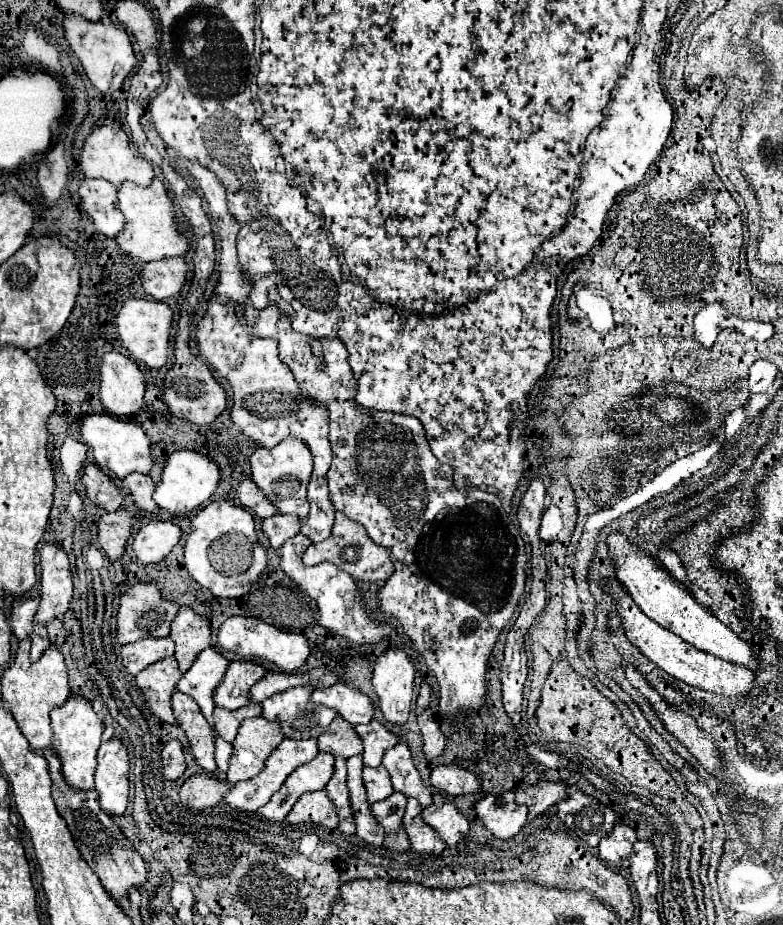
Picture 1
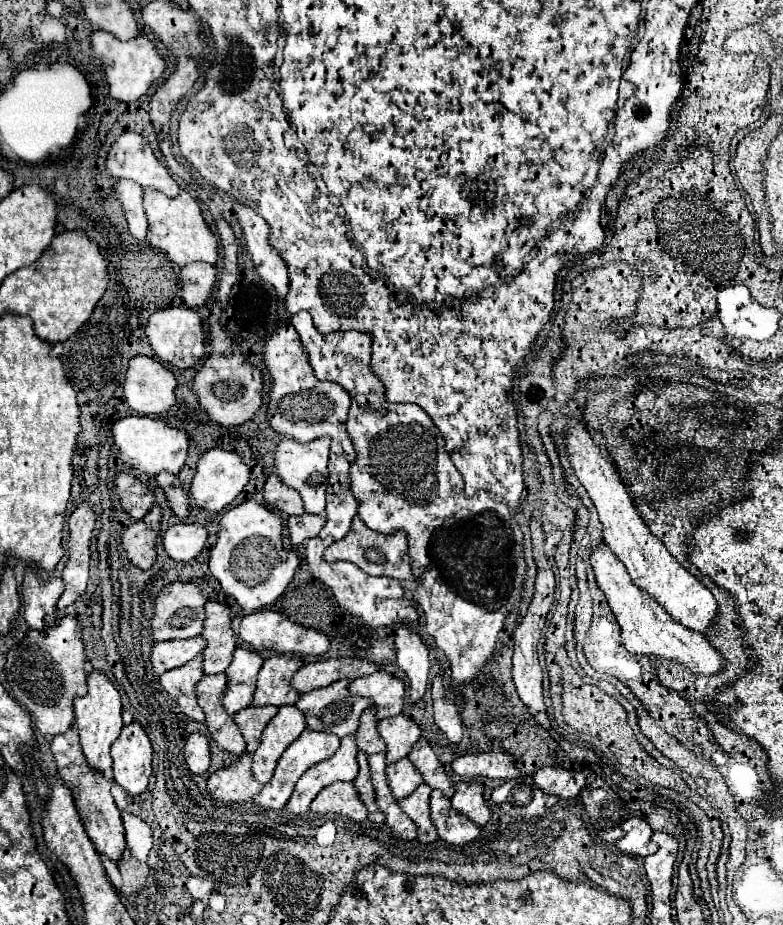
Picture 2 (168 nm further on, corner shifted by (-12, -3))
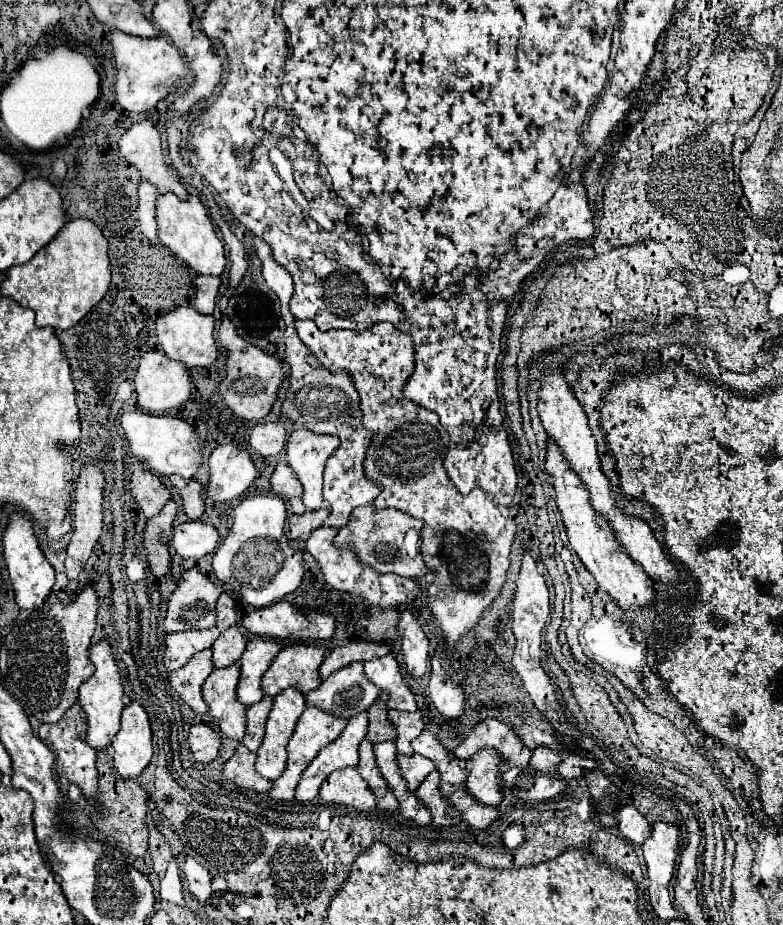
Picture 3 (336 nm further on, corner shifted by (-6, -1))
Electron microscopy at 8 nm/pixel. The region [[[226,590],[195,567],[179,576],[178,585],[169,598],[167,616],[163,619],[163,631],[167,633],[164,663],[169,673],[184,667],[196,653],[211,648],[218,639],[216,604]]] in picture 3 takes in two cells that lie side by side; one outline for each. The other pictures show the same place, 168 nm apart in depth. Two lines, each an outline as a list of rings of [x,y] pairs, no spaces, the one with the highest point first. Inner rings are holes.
[[[191,568],[179,576],[177,587],[170,595],[167,607],[167,616],[163,619],[163,631],[166,633],[184,632],[186,630],[201,630],[216,627],[218,597],[227,588],[214,584],[214,582],[199,570]]]
[[[217,627],[167,633],[164,663],[169,673],[184,667],[196,653],[211,648],[218,637]]]

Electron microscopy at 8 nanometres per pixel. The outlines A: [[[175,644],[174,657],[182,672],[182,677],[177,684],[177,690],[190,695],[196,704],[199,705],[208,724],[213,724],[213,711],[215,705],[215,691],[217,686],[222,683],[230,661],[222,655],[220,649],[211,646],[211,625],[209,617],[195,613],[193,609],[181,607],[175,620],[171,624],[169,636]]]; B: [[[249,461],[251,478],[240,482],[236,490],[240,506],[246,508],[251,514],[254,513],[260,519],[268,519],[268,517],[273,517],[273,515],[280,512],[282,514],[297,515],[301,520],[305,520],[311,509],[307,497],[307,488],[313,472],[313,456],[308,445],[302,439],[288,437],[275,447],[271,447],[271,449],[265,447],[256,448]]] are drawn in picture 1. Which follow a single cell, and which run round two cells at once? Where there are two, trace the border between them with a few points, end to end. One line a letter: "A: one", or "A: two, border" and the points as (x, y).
A: two, border (210, 647), (206, 648), (182, 674)
B: two, border (250, 478), (263, 494), (279, 511)

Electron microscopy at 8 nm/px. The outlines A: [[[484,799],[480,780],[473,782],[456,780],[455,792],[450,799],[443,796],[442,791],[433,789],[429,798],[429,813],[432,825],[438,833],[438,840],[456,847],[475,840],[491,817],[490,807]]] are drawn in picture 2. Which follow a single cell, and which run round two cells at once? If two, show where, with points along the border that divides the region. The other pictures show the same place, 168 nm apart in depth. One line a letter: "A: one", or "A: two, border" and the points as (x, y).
A: two, border (450, 799), (450, 805), (465, 815), (480, 829)

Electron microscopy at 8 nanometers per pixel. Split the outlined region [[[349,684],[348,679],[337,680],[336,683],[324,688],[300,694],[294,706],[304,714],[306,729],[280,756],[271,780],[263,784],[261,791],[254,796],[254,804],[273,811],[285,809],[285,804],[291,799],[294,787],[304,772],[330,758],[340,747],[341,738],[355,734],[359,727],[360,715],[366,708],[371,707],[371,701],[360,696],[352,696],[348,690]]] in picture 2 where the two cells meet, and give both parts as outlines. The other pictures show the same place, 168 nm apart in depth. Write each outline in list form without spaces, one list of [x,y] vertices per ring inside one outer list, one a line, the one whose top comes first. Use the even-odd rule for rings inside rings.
[[[348,679],[337,680],[336,683],[324,686],[324,688],[300,694],[294,706],[304,714],[306,729],[335,734],[340,739],[349,734],[355,734],[359,727],[360,715],[366,708],[371,707],[371,701],[360,696],[352,696],[348,690],[349,684],[350,680]]]
[[[305,729],[297,740],[294,740],[282,756],[278,759],[276,769],[271,780],[263,784],[263,788],[257,793],[254,798],[254,804],[270,809],[273,811],[281,811],[285,809],[285,804],[291,799],[291,794],[294,791],[298,779],[304,775],[304,772],[310,769],[310,767],[323,762],[338,750],[340,747],[341,739],[335,734],[327,734],[324,732],[314,732],[312,730]]]

